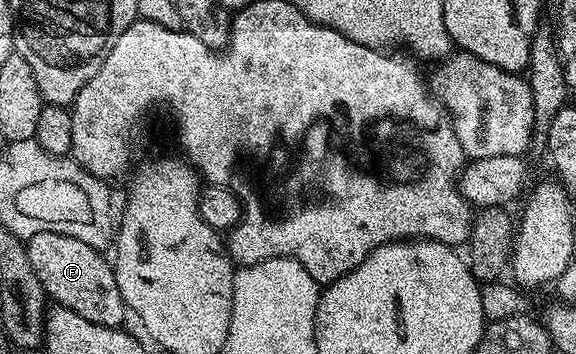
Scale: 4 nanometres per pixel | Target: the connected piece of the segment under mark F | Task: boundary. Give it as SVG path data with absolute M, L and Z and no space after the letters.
M52 231L37 233L32 239L26 240L26 244L29 261L33 264L33 273L37 273L44 291L47 292L48 300L52 304L65 309L73 309L73 313L81 313L85 321L93 321L97 325L124 326L123 318L128 318L129 315L127 304L121 297L121 289L117 289L114 266L104 252L93 249L93 245L85 245L85 241L77 241L77 237L65 237L65 233L53 233Z

